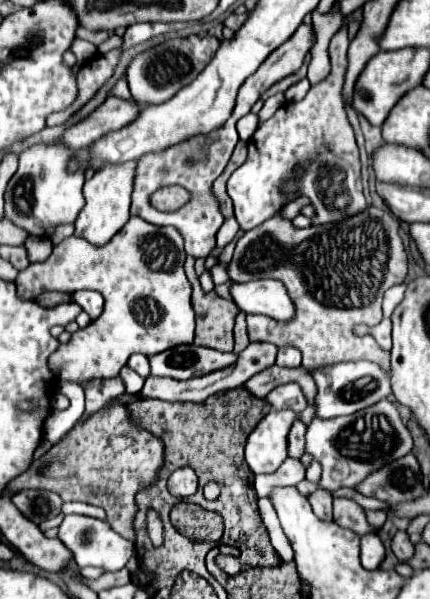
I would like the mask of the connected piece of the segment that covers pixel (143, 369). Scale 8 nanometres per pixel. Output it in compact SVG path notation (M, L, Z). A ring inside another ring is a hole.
M132 355L128 359L128 367L132 367L140 377L150 377L150 365L148 365L148 357L146 355Z

